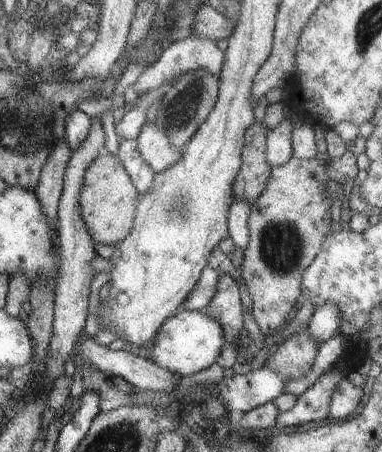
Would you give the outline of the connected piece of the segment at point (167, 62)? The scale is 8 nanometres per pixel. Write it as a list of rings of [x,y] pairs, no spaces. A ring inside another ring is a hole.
[[[192,36],[173,41],[159,53],[159,56],[134,80],[135,93],[157,88],[185,70],[204,65],[219,81],[221,53],[215,42],[208,38]]]

